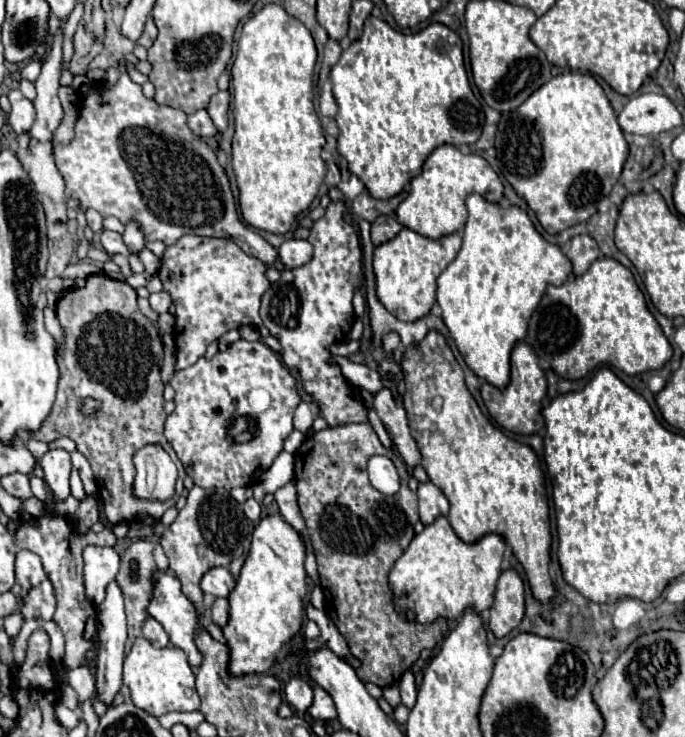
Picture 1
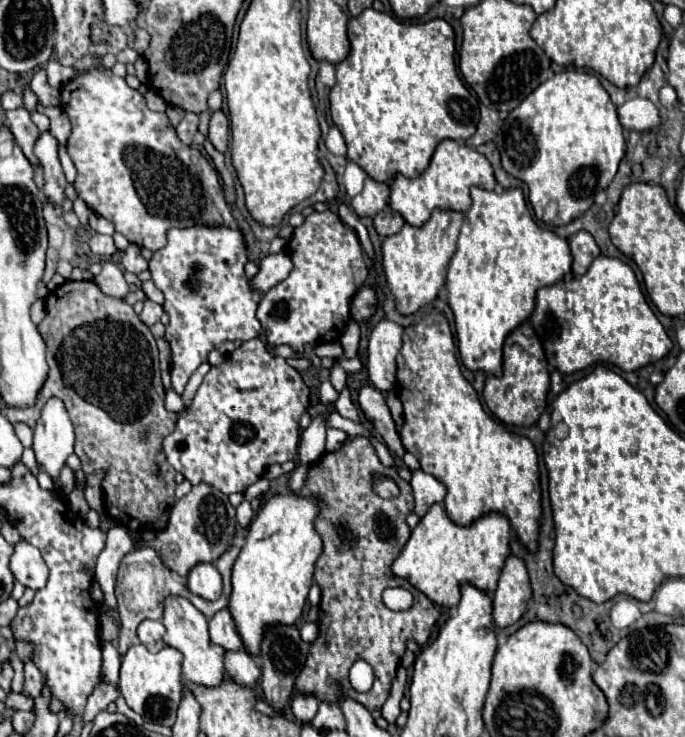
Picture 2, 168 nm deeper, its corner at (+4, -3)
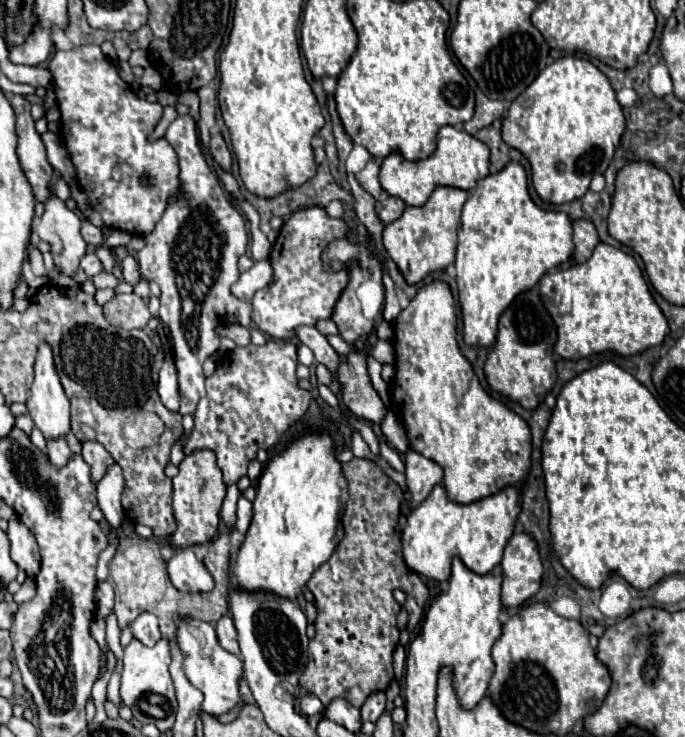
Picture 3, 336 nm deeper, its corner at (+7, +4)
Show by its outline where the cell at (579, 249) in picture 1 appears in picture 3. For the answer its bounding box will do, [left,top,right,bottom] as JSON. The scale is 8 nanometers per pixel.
[574,220,600,264]

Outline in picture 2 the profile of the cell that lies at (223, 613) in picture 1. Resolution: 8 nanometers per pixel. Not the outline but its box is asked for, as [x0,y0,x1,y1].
[209,609,243,651]

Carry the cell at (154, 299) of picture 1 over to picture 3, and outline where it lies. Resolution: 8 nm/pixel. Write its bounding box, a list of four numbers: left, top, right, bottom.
[104,294,150,328]

